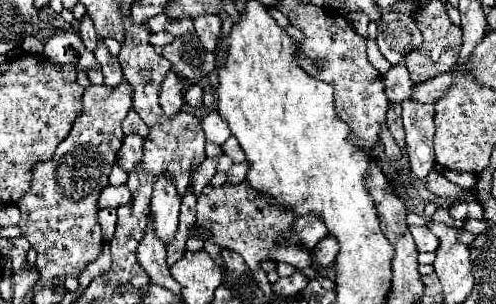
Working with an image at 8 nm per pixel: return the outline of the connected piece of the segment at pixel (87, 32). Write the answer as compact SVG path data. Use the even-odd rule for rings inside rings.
M84 16L84 20L80 22L80 38L82 38L82 42L84 42L84 46L88 50L94 50L98 40L100 40L98 34L96 34L96 28L94 28L94 24L92 24L92 20L88 16Z

